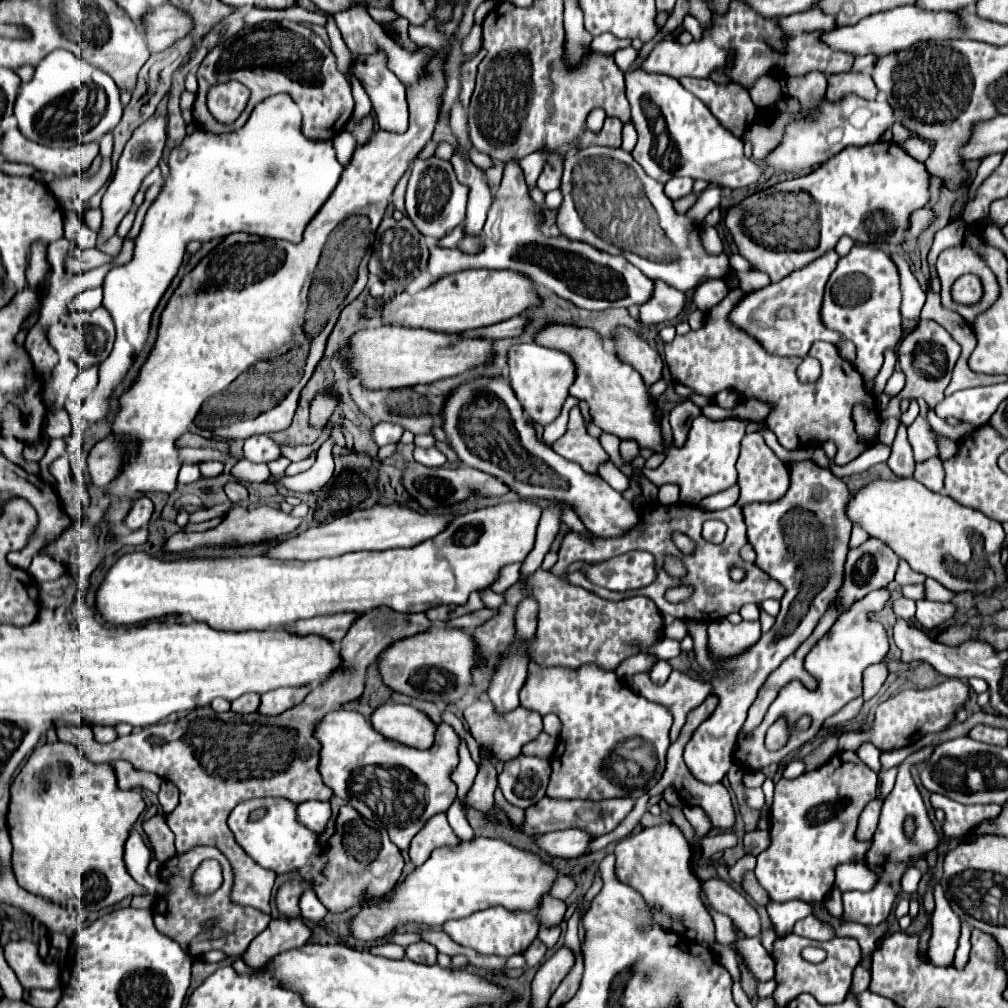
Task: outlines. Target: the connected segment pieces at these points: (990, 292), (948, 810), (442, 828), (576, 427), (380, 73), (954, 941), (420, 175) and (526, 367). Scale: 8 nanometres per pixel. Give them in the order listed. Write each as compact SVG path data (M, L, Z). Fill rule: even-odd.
M964 241L960 245L948 247L940 253L938 275L942 281L942 305L946 309L958 311L966 319L968 325L972 325L972 319L976 319L976 315L980 315L980 311L986 311L988 307L992 307L992 303L996 303L996 295L1000 295L1000 285L996 283L996 275L992 275L992 269L984 263L984 259L980 259L980 255L976 255L976 251L972 251L972 247L968 247L968 243L964 243ZM964 273L978 275L984 285L984 297L980 299L980 303L970 305L970 307L958 305L950 297L952 283Z
M936 793L930 799L934 809L940 807L946 813L946 819L942 823L942 833L950 841L962 841L964 835L980 821L996 817L1000 813L1000 805L962 805Z
M440 813L440 815L434 815L426 825L424 829L420 831L420 835L416 835L412 839L412 845L410 845L410 859L414 863L414 867L420 867L434 849L438 847L450 847L450 845L460 845L460 839L458 835L452 831L450 823L446 821L446 815Z
M574 407L570 411L568 431L552 445L552 449L558 455L566 457L568 461L582 465L582 469L588 471L590 475L598 475L598 467L610 461L610 457L602 449L600 441L586 433L584 415L582 415L580 407Z
M382 53L370 57L356 57L354 71L368 91L380 129L404 133L408 129L408 101L406 89L392 71L386 69Z
M936 877L934 887L934 913L932 913L932 937L928 947L928 959L934 965L950 965L954 959L954 951L958 947L960 935L960 919L952 911L944 889L940 887L940 877Z
M438 157L416 161L410 175L410 185L406 189L406 213L422 235L442 239L446 233L458 227L466 215L466 199L468 187L456 181L454 169L448 161L442 161Z
M518 345L508 351L508 367L510 367L510 387L514 389L518 401L522 403L524 415L532 423L548 425L552 423L560 411L564 401L568 399L568 389L576 379L576 363L564 351L556 351L550 347Z

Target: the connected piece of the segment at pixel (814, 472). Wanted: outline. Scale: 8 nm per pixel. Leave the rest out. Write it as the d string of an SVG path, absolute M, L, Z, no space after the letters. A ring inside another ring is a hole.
M794 461L790 463L790 487L780 501L772 503L748 503L742 507L742 515L748 527L748 541L756 551L756 563L762 571L766 571L772 579L780 581L784 585L786 593L782 597L782 607L776 617L774 627L760 637L760 641L742 653L740 657L728 661L728 663L712 663L708 657L708 647L706 647L706 623L696 623L688 621L688 633L694 639L694 653L698 663L712 675L712 685L714 693L718 695L720 703L716 711L712 713L710 719L706 719L692 735L684 749L684 761L692 775L704 783L718 783L722 777L728 773L732 765L732 751L736 745L738 731L742 723L746 721L748 707L754 703L760 687L768 679L780 663L790 657L816 629L818 621L822 619L824 611L830 609L836 603L838 591L842 587L844 575L834 575L836 569L836 559L842 559L842 543L850 541L850 529L852 525L848 521L842 523L842 519L848 519L846 507L848 499L852 497L848 485L828 469L822 469L814 461ZM802 507L804 511L812 511L820 525L822 531L816 537L818 549L812 549L806 545L806 551L794 551L790 547L790 535L784 535L784 517L790 509ZM826 585L828 585L828 597L826 597Z

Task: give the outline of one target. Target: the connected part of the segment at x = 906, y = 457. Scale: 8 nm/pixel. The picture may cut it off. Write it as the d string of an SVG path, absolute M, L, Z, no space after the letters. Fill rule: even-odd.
M900 425L898 433L892 445L892 455L886 461L888 467L896 477L912 477L914 475L914 457L912 457L912 448L908 441L907 427Z

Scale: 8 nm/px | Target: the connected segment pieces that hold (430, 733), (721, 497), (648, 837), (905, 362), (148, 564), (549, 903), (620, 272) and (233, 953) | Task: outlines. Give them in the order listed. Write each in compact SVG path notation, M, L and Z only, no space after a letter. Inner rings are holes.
M386 703L374 711L370 723L388 739L426 750L434 743L436 723L412 705Z
M735 483L730 489L726 489L726 491L722 491L722 493L716 493L716 495L712 495L712 497L706 497L706 499L700 503L700 507L702 507L702 509L708 509L708 511L726 509L726 507L730 507L730 505L734 505L734 503L738 501L738 491L740 491L738 483Z
M664 823L658 827L644 829L632 837L618 841L618 845L616 845L616 875L618 875L618 879L622 883L628 883L634 889L638 889L650 907L654 903L658 903L662 907L662 913L656 913L654 919L664 929L668 929L668 923L666 923L668 915L684 917L684 925L688 929L698 931L696 941L700 945L712 949L716 943L714 923L698 897L700 881L692 875L690 863L692 863L692 847L688 845L682 831L674 823Z
M920 321L918 327L902 339L900 343L900 349L898 349L898 363L900 363L900 369L904 371L906 375L906 385L904 389L900 391L900 395L892 397L888 409L882 413L882 417L900 417L900 409L898 409L898 401L904 399L904 397L922 397L930 407L934 407L938 401L944 399L944 389L948 387L950 383L950 377L952 377L952 369L960 357L960 345L952 339L952 335L942 327L938 325L936 321Z
M530 499L500 503L470 511L452 521L440 535L410 547L386 551L358 551L342 557L320 561L282 561L270 557L221 557L160 561L148 553L128 553L108 571L96 591L96 607L104 621L140 623L164 615L190 615L212 629L246 631L246 629L282 629L294 621L328 615L338 611L366 613L376 607L390 607L402 613L424 613L438 605L464 605L470 593L492 587L502 567L522 563L534 547L534 535L542 507Z
M546 897L540 905L540 911L534 913L524 913L524 911L508 911L504 907L488 907L484 911L476 911L470 917L458 919L458 921L448 921L444 923L444 931L454 939L458 945L476 949L484 955L502 955L510 957L514 953L524 953L526 947L536 939L538 929L542 923L546 925L558 925L566 913L566 903L554 897Z
M516 159L508 161L504 167L504 177L496 199L492 203L483 227L486 236L486 249L480 255L462 255L458 249L442 249L430 245L430 263L428 273L432 281L462 269L514 269L538 283L554 291L558 297L572 301L582 309L608 309L608 307L632 307L644 305L652 299L654 281L648 279L640 269L632 267L622 255L608 255L590 247L588 243L568 241L564 237L544 237L540 225L536 221L536 207L532 207L532 199L528 195L528 185L524 181L524 173Z
M194 847L192 851L188 851L184 855L172 857L170 861L162 863L160 877L170 885L170 893L156 901L154 925L160 933L164 933L170 939L174 939L176 943L180 943L180 947L192 957L200 957L202 953L206 953L210 949L222 949L230 957L240 957L246 951L246 947L250 945L250 941L258 933L262 933L272 919L268 913L258 911L256 907L240 907L238 903L232 903L231 889L234 880L232 865L214 847ZM206 859L216 859L222 865L223 881L218 891L214 891L210 895L198 895L194 891L192 875L200 867L200 863Z

